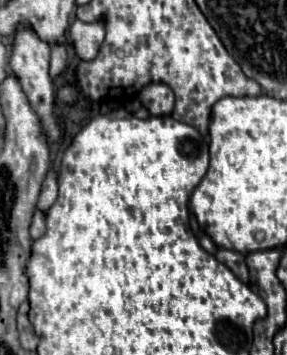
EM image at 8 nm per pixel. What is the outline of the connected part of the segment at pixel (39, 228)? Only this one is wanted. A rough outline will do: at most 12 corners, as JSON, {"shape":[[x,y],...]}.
{"shape":[[42,211],[34,213],[30,227],[32,239],[42,237],[46,231],[46,221]]}

